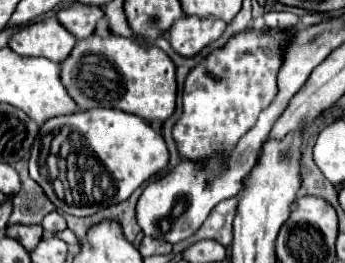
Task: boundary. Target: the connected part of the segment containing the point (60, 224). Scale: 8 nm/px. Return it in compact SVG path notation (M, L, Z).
M51 211L49 215L45 215L45 217L43 217L41 227L43 227L45 231L49 231L49 233L55 233L55 231L65 229L67 225L65 225L65 219L63 219L63 215L61 215L59 211Z

